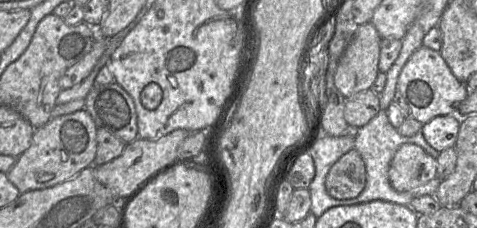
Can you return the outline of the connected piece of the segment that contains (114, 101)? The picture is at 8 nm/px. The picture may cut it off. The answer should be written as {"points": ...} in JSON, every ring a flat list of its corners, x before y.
{"points":[[116,82,94,84,85,98,85,109,97,128,131,143,138,138,137,114,132,97]]}

